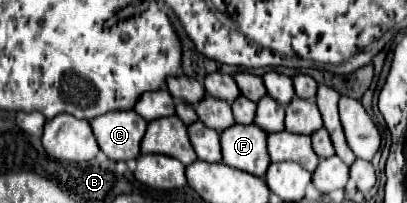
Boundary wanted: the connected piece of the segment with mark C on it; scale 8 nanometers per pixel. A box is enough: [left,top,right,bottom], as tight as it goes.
[90,110,146,160]

